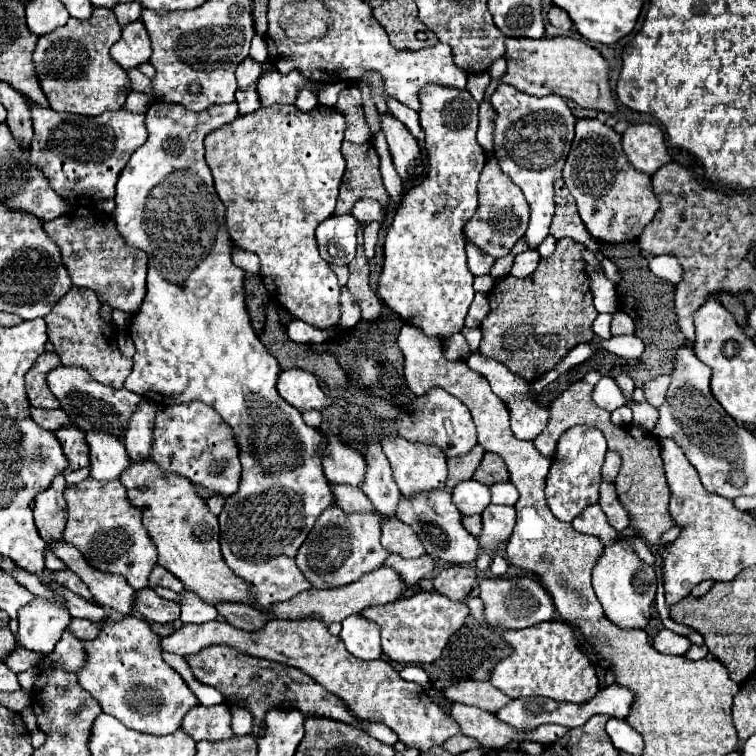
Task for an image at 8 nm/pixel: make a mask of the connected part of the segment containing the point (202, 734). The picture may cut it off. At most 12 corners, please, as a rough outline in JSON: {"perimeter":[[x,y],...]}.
{"perimeter":[[194,706],[182,730],[196,742],[232,738],[230,708]]}

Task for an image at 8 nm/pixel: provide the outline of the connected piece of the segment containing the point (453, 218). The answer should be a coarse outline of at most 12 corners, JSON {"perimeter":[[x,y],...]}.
{"perimeter":[[424,88],[428,174],[376,296],[446,340],[474,300],[464,224],[486,152],[468,90]]}

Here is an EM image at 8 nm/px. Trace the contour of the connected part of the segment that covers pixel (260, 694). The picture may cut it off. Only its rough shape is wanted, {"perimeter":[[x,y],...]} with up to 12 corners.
{"perimeter":[[228,646],[186,656],[226,704],[254,714],[294,704],[394,746],[386,724],[354,718],[304,672]]}

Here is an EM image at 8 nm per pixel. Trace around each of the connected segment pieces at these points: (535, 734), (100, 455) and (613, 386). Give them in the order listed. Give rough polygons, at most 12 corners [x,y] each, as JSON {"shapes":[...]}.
{"shapes":[[[560,726],[532,730],[532,742],[550,746],[568,730]],[[86,432],[90,476],[118,480],[130,466],[114,436]],[[610,376],[594,386],[592,398],[613,412],[626,404],[616,380]]]}

